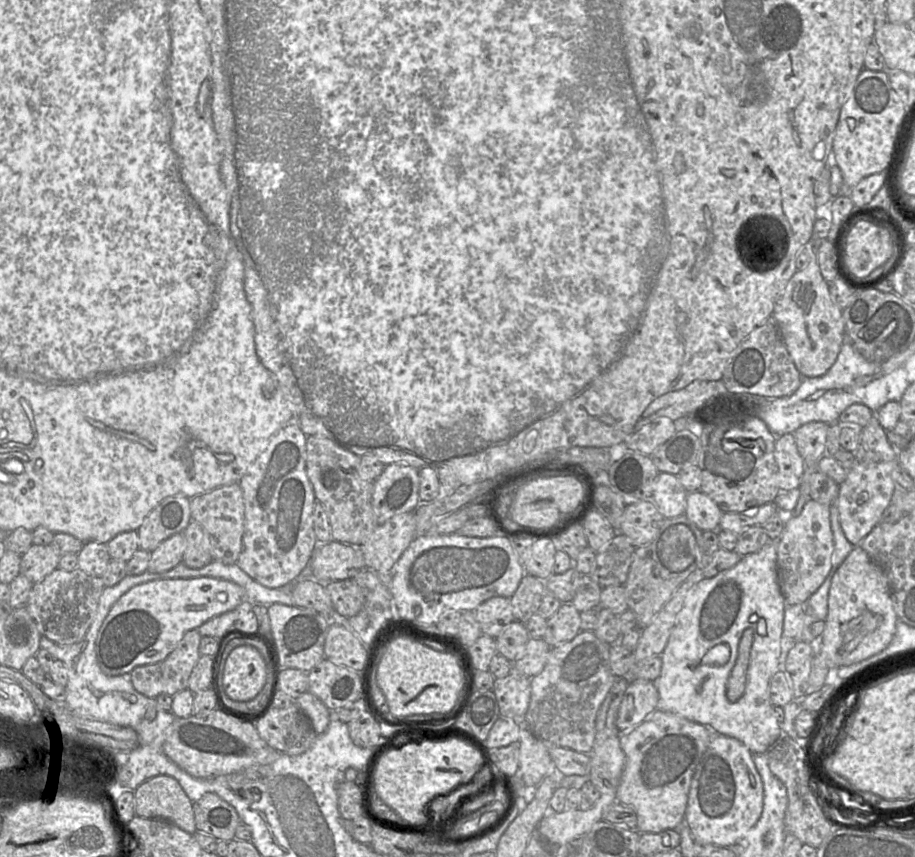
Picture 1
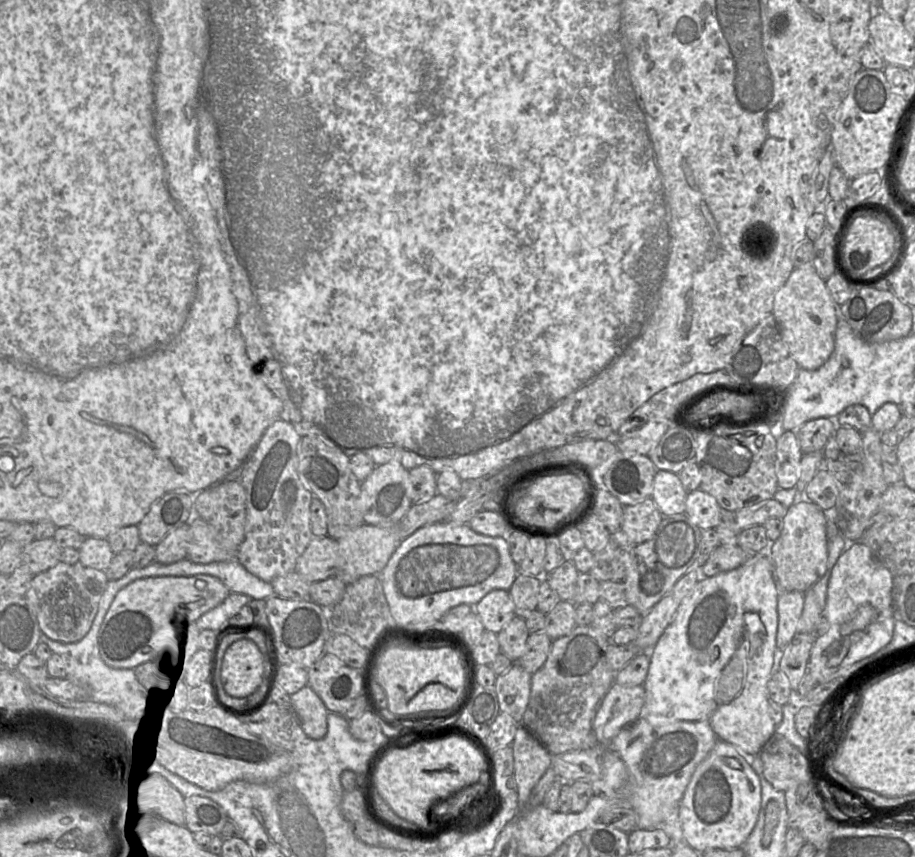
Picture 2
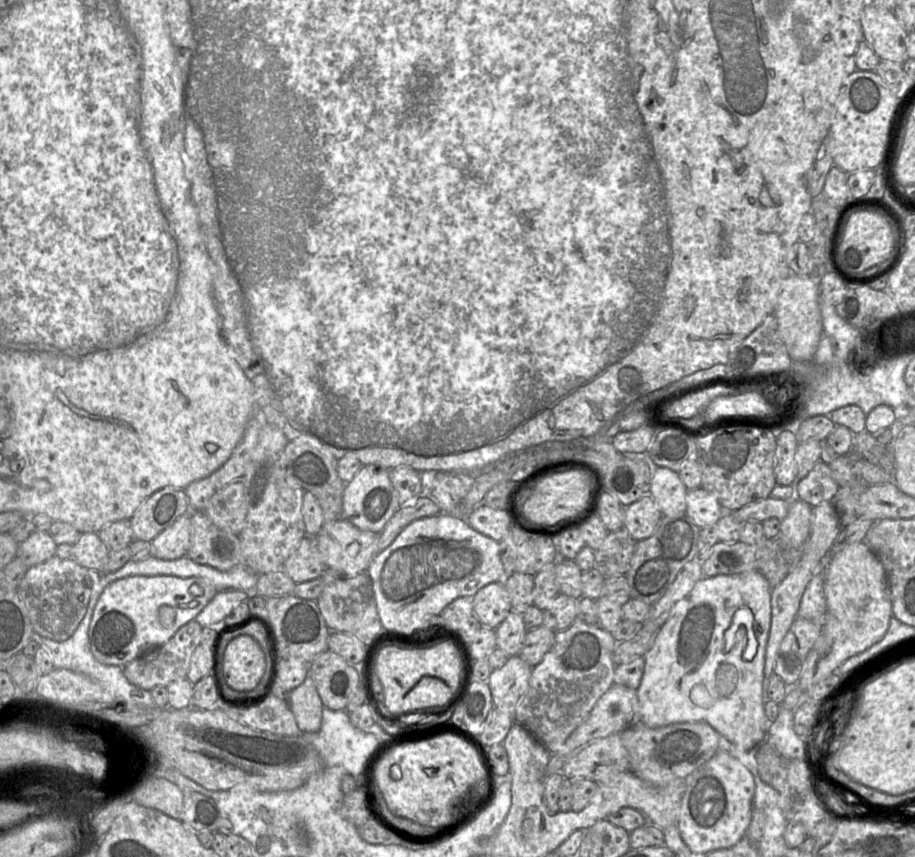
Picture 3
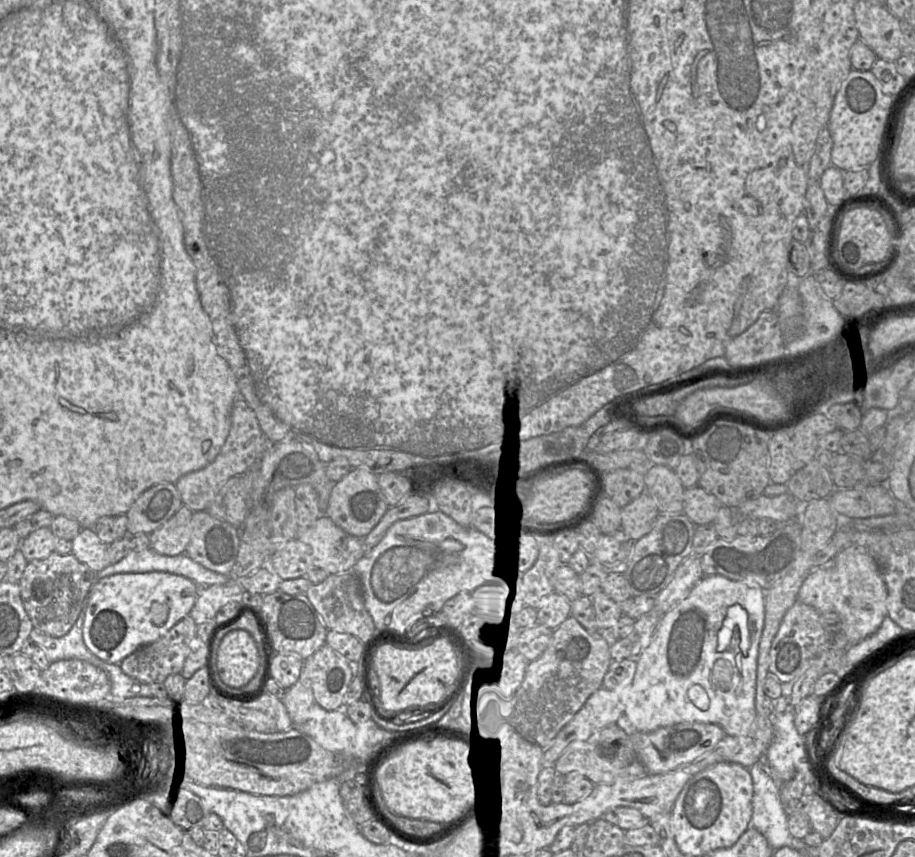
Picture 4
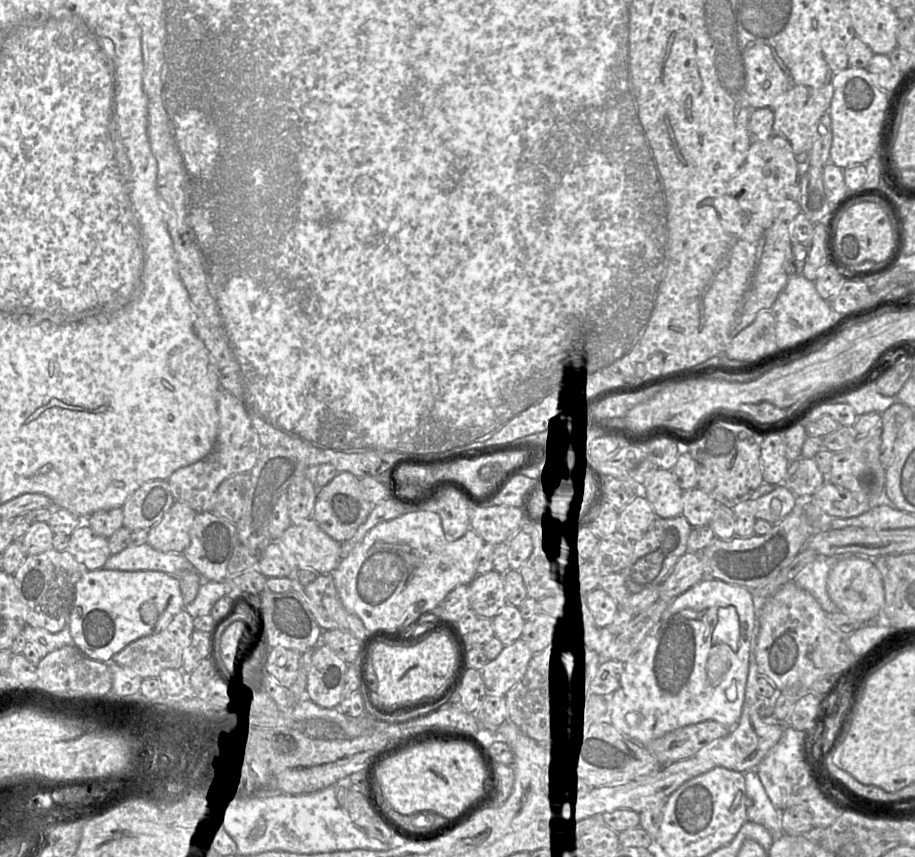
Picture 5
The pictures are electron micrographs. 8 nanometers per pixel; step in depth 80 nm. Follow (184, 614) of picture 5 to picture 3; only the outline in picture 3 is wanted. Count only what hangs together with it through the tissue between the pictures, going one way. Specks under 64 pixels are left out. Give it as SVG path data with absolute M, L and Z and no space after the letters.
M194 619L183 625L167 642L153 648L123 666L124 676L130 683L144 690L151 690L156 686L167 686L177 679L187 676L191 657L196 647L201 643L202 626Z

